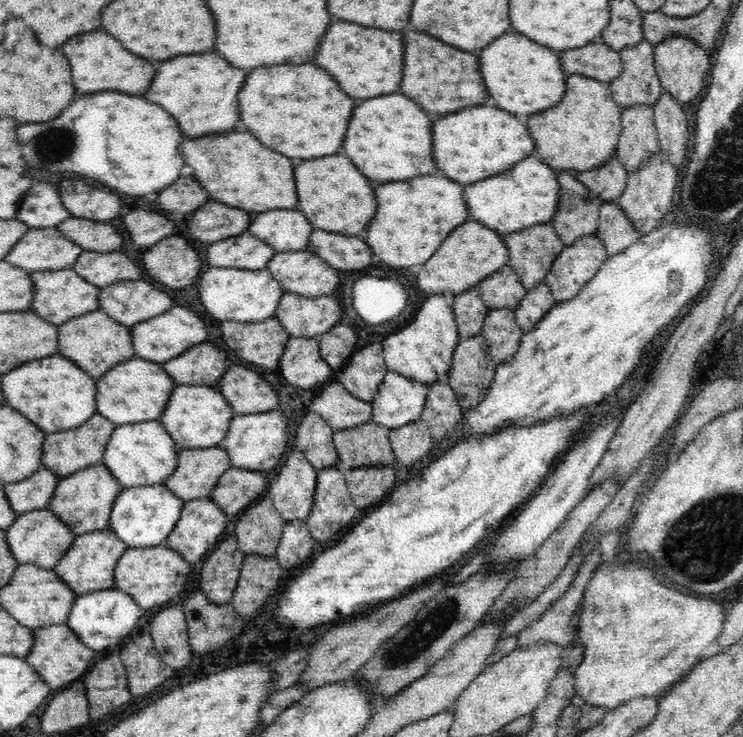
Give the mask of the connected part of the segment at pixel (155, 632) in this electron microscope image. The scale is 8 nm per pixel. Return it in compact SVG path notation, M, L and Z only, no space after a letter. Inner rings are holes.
M176 604L156 612L150 617L149 626L155 650L170 669L182 670L192 662L194 654L180 606Z

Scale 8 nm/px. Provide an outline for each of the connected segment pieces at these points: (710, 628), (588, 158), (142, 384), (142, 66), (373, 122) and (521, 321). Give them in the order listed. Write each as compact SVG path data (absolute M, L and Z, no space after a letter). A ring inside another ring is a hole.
M614 559L610 562L598 564L595 567L597 571L592 572L592 578L590 578L588 586L584 588L583 609L576 627L576 634L578 634L584 645L584 658L582 658L580 667L574 674L576 677L576 692L585 700L585 703L592 704L593 706L601 706L605 708L606 712L618 708L623 702L632 698L659 697L672 684L675 684L684 678L684 676L688 675L697 663L698 656L706 650L706 646L710 646L721 635L727 614L724 606L718 604L718 602L696 598L692 595L667 588L664 584L656 580L653 572L650 571L650 567L647 568L644 561L638 563L630 562L630 564L628 562L626 564L619 564L613 561Z
M580 74L566 76L566 94L556 106L542 112L536 112L536 114L530 114L523 120L532 132L530 137L534 137L536 153L556 173L564 172L564 170L588 172L588 170L604 166L606 162L612 160L612 156L616 156L618 140L622 134L621 108L612 96L610 85Z
M138 357L118 362L97 380L97 413L118 425L157 420L164 412L177 383L159 363Z
M102 30L92 34L80 34L72 38L68 44L64 44L62 50L70 60L72 80L79 95L117 91L140 97L150 88L156 74L156 68L150 62L130 54L116 38L112 38Z
M401 92L364 100L356 106L344 152L358 170L376 184L440 174L432 155L432 120L420 105Z
M540 282L536 288L528 290L526 296L516 306L515 319L523 332L530 332L556 304L552 291L546 282Z

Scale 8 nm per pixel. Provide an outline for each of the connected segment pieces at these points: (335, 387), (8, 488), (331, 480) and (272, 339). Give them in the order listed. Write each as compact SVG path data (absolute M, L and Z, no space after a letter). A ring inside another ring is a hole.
M336 379L320 386L320 394L309 409L318 414L332 431L354 429L373 421L373 407L348 393Z
M43 465L28 478L5 483L4 493L16 513L24 514L27 511L48 509L59 478L56 473Z
M338 466L324 470L316 470L316 494L310 516L306 518L312 538L320 544L328 544L336 540L344 530L350 530L360 517L361 511L355 505L351 492L347 487L343 471Z
M276 317L262 322L222 322L222 338L238 358L274 372L291 337Z

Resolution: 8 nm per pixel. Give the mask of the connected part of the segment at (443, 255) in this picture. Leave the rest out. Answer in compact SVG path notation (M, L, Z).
M472 218L454 228L444 242L438 246L436 254L422 264L424 270L416 274L418 288L430 294L453 292L455 295L477 287L484 278L498 272L508 262L508 247L503 237L495 230L484 226Z

